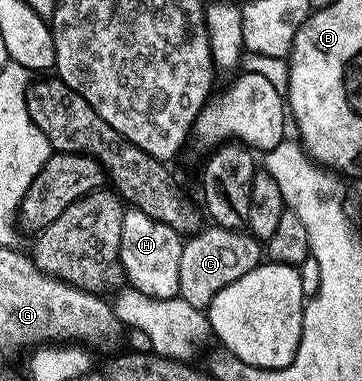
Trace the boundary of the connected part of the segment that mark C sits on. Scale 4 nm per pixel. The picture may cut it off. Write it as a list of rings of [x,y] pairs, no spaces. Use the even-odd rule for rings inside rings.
[[[216,225],[206,226],[195,235],[188,236],[183,242],[183,257],[179,257],[179,297],[187,301],[187,305],[195,305],[202,309],[208,309],[212,298],[221,289],[224,289],[233,281],[238,281],[245,273],[249,273],[263,262],[263,243],[248,230],[232,231]]]

